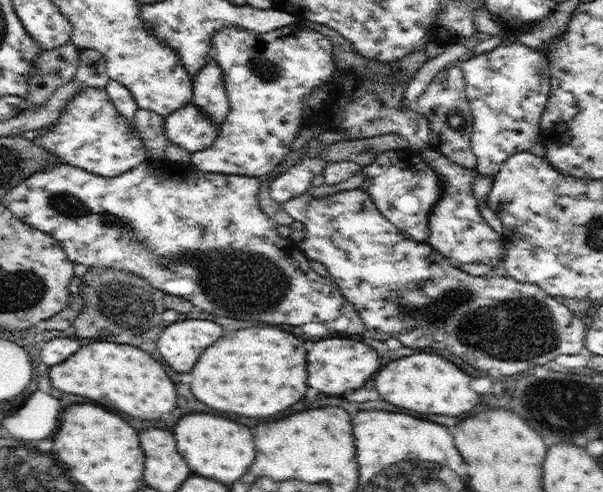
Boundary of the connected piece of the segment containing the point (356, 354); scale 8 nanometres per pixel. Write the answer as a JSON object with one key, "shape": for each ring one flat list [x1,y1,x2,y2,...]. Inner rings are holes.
{"shape":[[322,339,308,351,308,385,322,393,344,393,346,389,360,389,368,377,380,369,380,359,372,347,352,339]]}

